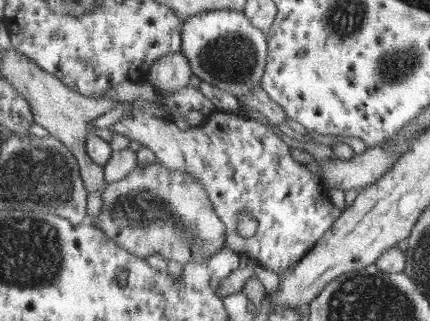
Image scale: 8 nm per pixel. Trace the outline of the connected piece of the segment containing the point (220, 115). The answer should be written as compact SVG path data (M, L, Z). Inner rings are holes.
M135 111L125 114L110 128L114 135L119 133L145 145L167 169L191 172L205 186L227 226L226 245L280 276L295 268L342 215L343 211L331 204L318 174L297 163L289 153L290 146L281 137L257 120L237 112L216 111L202 124L182 130L178 123L167 123L162 118ZM243 210L253 212L259 222L253 237L241 237L237 231Z

